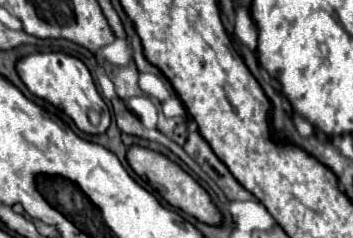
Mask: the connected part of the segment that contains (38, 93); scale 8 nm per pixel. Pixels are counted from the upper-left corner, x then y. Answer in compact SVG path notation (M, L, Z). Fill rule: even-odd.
M61 51L31 53L31 55L25 55L23 59L17 61L17 73L19 73L21 81L27 85L27 89L35 97L41 97L41 99L53 103L59 111L63 111L65 115L69 115L81 131L91 133L91 135L97 135L97 133L105 133L107 131L107 127L111 123L109 109L107 109L105 101L101 99L101 95L97 93L97 87L93 83L93 77L91 77L89 69L77 57L65 55ZM89 109L95 109L101 115L99 125L91 125L89 123L89 119L87 119L87 111Z

